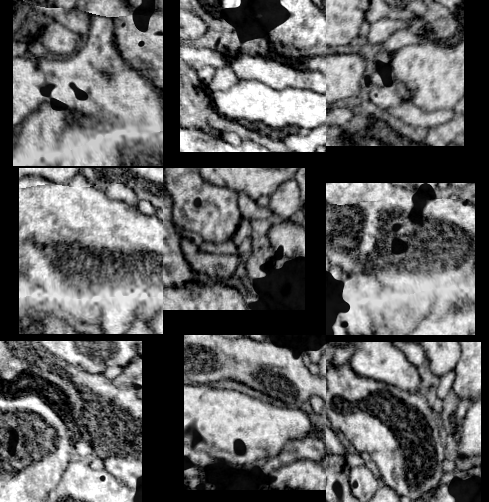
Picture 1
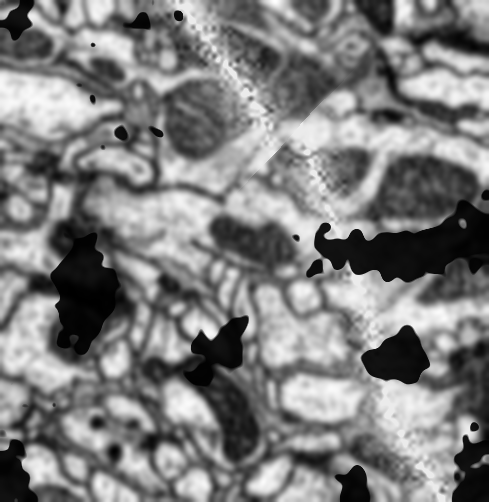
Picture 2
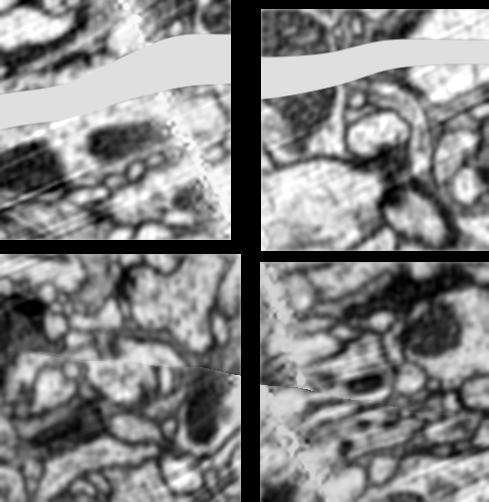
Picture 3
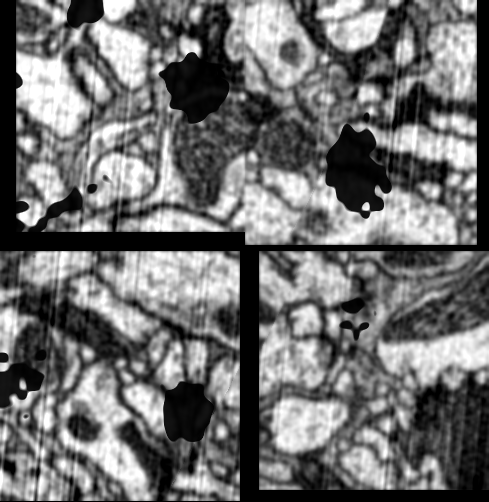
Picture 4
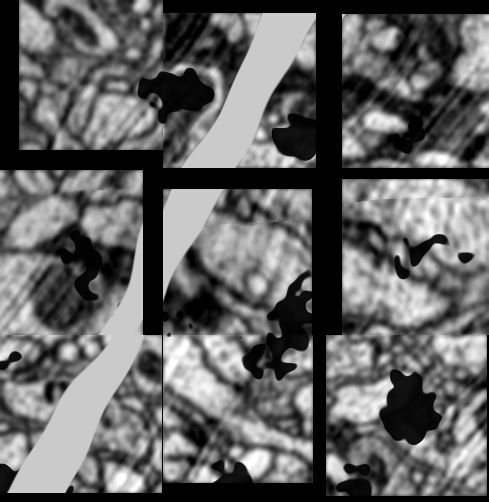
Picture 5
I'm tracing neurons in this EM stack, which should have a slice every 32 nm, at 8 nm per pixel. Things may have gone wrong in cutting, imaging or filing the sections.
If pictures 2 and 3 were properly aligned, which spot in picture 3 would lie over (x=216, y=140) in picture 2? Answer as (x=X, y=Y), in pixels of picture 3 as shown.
(x=286, y=108)

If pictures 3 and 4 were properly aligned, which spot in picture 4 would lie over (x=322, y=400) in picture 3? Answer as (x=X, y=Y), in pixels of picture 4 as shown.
(x=76, y=451)

